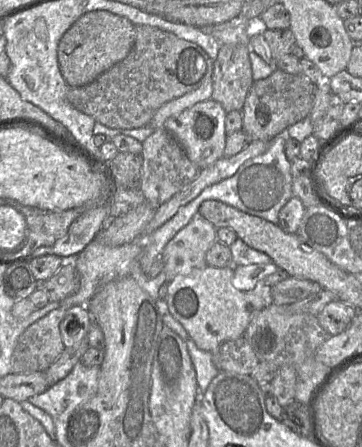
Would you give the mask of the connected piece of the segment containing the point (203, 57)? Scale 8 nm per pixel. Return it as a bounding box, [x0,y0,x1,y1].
[67,26,214,128]

